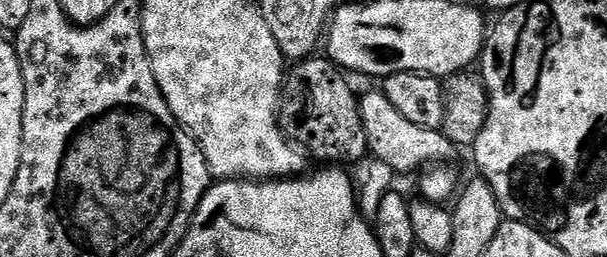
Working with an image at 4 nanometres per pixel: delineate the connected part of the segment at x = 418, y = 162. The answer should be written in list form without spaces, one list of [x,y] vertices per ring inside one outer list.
[[[381,91],[362,94],[359,97],[359,110],[370,156],[381,163],[389,163],[396,175],[415,172],[418,174],[432,163],[449,162],[447,160],[457,153],[457,146],[444,133],[438,129],[426,129],[409,123],[409,119],[405,119],[405,115],[400,115]]]

